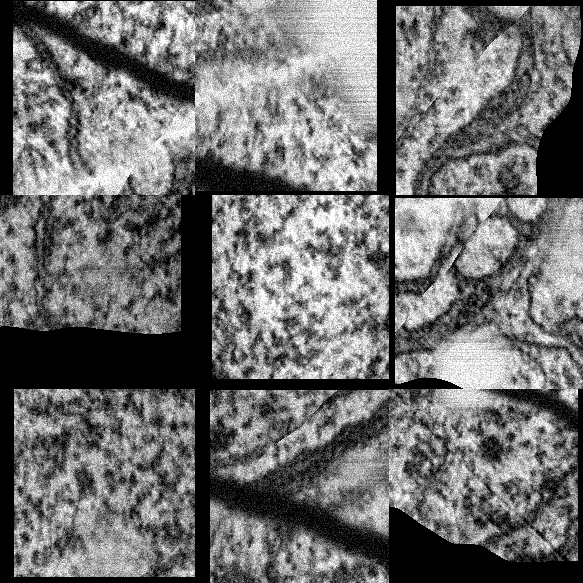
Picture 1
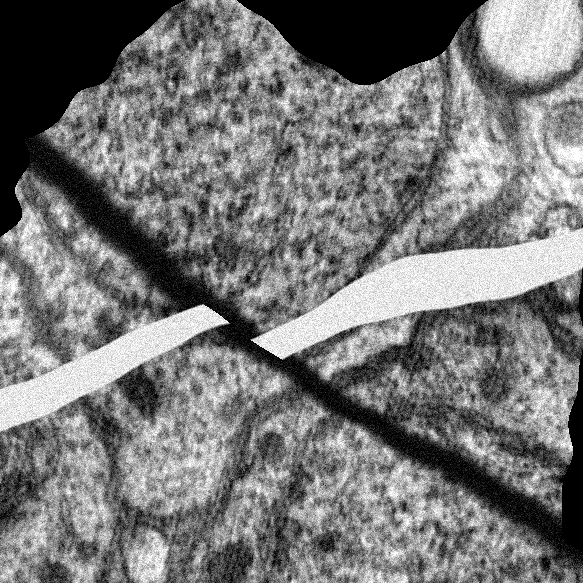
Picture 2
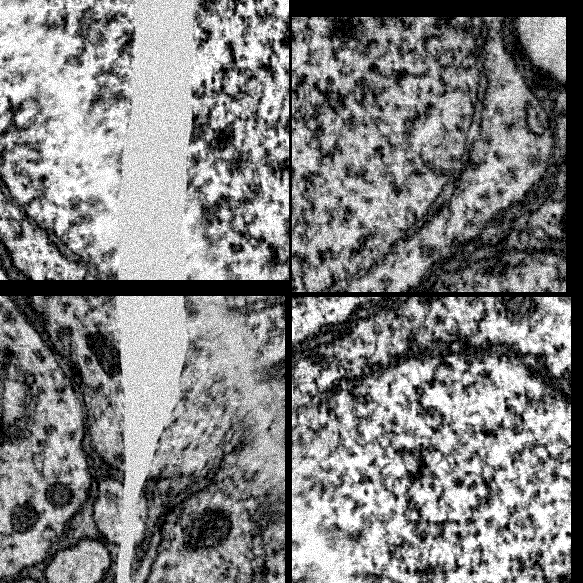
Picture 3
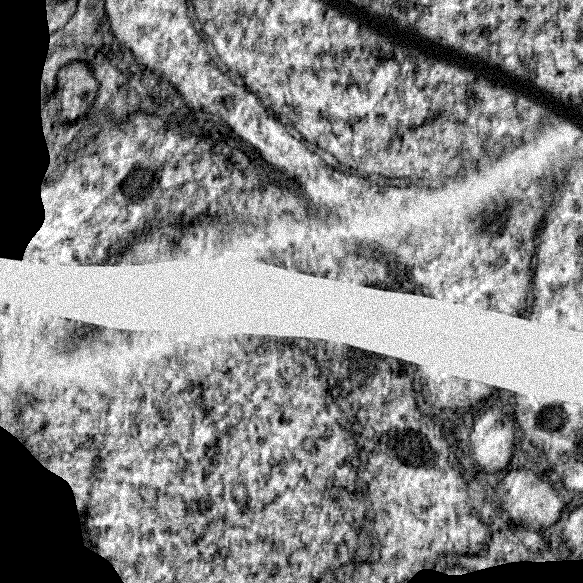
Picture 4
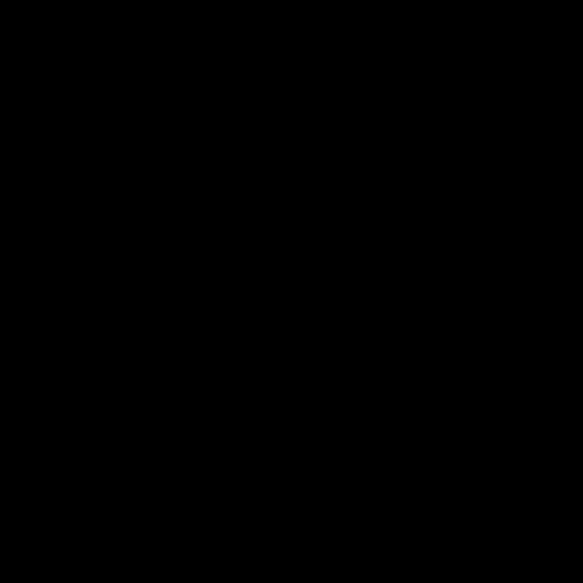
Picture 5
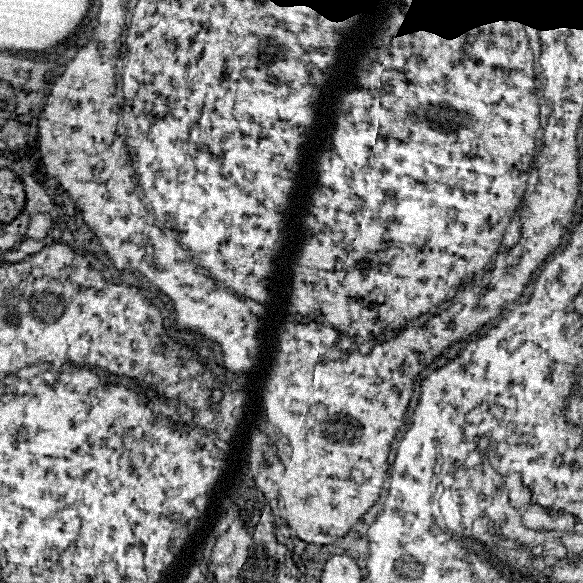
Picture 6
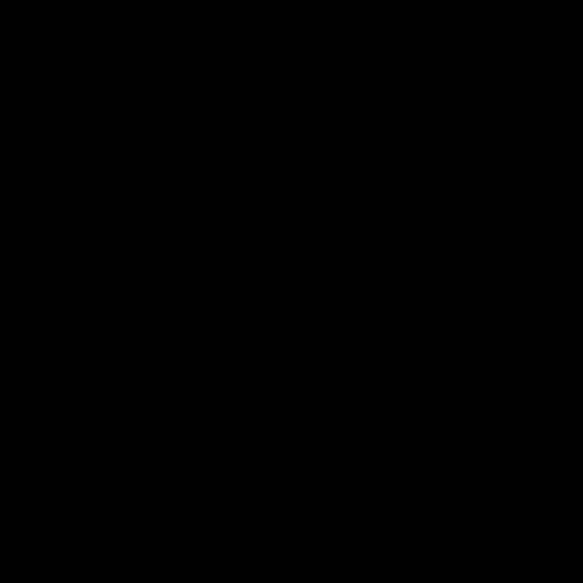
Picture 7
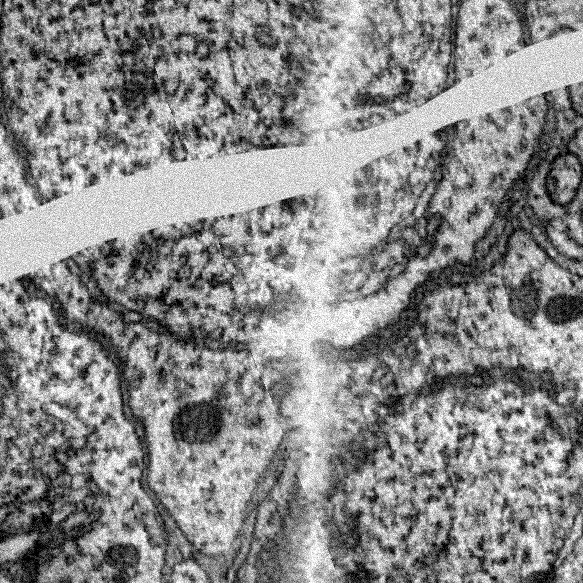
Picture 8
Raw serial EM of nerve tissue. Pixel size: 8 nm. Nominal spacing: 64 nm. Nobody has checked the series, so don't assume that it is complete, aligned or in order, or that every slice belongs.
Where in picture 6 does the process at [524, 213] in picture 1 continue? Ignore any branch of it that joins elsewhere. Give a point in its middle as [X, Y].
[340, 582]

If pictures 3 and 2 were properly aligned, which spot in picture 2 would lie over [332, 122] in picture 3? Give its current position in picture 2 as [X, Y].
[306, 150]

